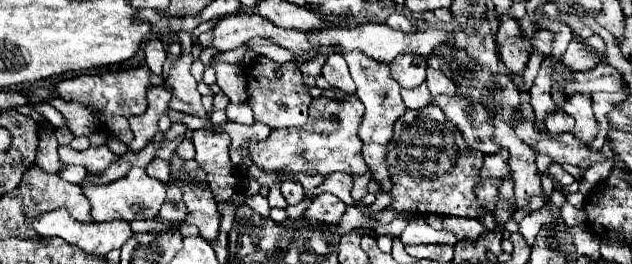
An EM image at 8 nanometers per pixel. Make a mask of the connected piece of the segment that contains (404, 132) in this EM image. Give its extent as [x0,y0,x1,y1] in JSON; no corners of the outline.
[387,104,489,218]

